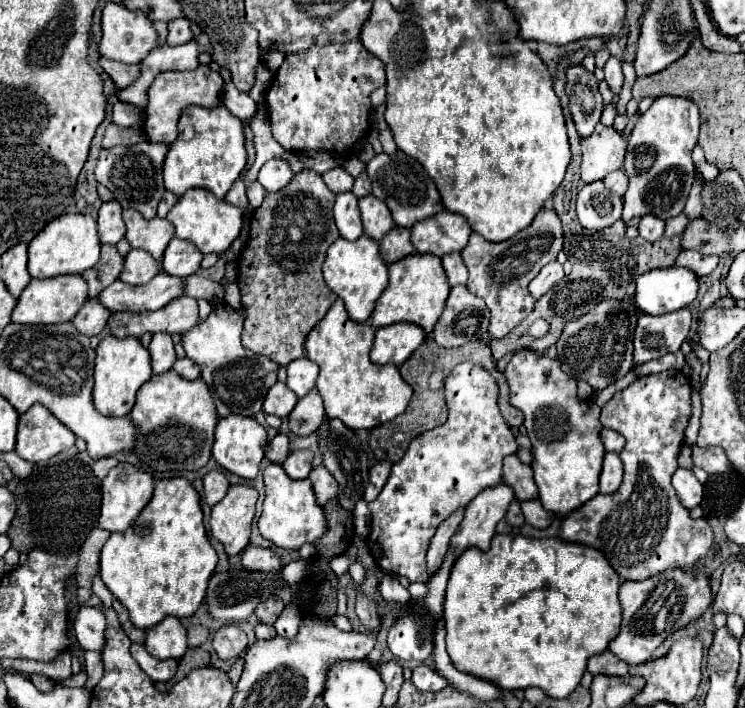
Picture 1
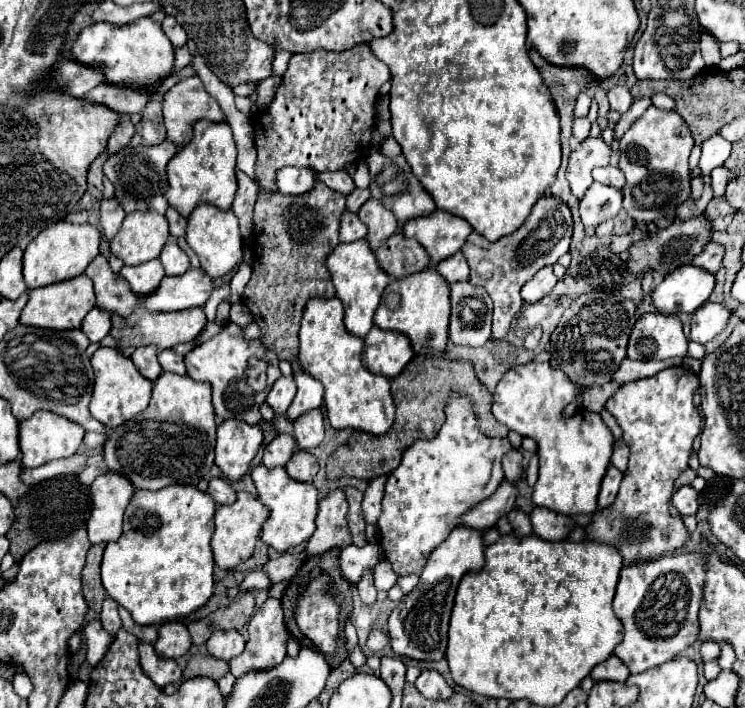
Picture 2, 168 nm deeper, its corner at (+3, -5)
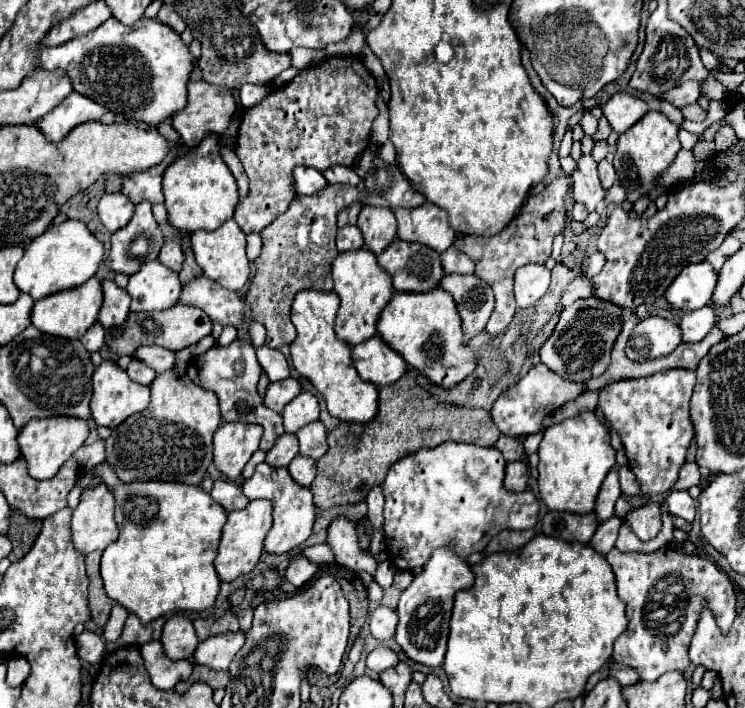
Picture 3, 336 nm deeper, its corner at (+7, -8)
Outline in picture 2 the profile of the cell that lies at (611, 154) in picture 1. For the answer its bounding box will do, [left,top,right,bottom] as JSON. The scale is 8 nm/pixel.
[567,137,611,197]

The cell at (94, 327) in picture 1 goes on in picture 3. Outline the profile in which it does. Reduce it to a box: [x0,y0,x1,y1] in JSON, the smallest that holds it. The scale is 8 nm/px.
[81,324,105,352]

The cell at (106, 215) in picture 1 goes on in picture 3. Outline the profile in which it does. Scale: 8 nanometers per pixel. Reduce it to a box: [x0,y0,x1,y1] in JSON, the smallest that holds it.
[99,192,135,232]

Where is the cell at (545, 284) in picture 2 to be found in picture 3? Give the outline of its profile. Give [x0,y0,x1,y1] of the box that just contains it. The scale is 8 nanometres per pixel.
[515,264,551,308]

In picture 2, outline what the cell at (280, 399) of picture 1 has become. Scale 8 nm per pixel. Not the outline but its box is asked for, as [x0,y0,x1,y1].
[267,377,295,415]

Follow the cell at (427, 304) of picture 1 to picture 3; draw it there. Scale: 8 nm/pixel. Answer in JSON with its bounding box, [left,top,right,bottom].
[377,288,477,390]

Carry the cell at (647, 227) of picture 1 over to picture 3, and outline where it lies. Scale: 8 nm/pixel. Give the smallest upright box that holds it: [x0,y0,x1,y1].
[585,252,605,278]

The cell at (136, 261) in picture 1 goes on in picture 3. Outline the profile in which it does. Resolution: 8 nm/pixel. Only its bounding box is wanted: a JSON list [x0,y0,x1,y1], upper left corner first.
[127,260,181,312]

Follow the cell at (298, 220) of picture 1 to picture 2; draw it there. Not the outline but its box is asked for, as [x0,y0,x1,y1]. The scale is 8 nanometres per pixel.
[241,181,345,361]

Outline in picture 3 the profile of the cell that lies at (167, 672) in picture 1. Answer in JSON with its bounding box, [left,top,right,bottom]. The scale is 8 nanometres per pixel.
[141,642,193,690]

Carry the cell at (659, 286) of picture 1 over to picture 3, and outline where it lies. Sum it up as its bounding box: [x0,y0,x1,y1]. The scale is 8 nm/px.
[665,262,717,310]

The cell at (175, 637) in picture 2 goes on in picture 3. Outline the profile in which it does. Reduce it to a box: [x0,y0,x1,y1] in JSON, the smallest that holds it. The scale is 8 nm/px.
[161,616,199,660]

